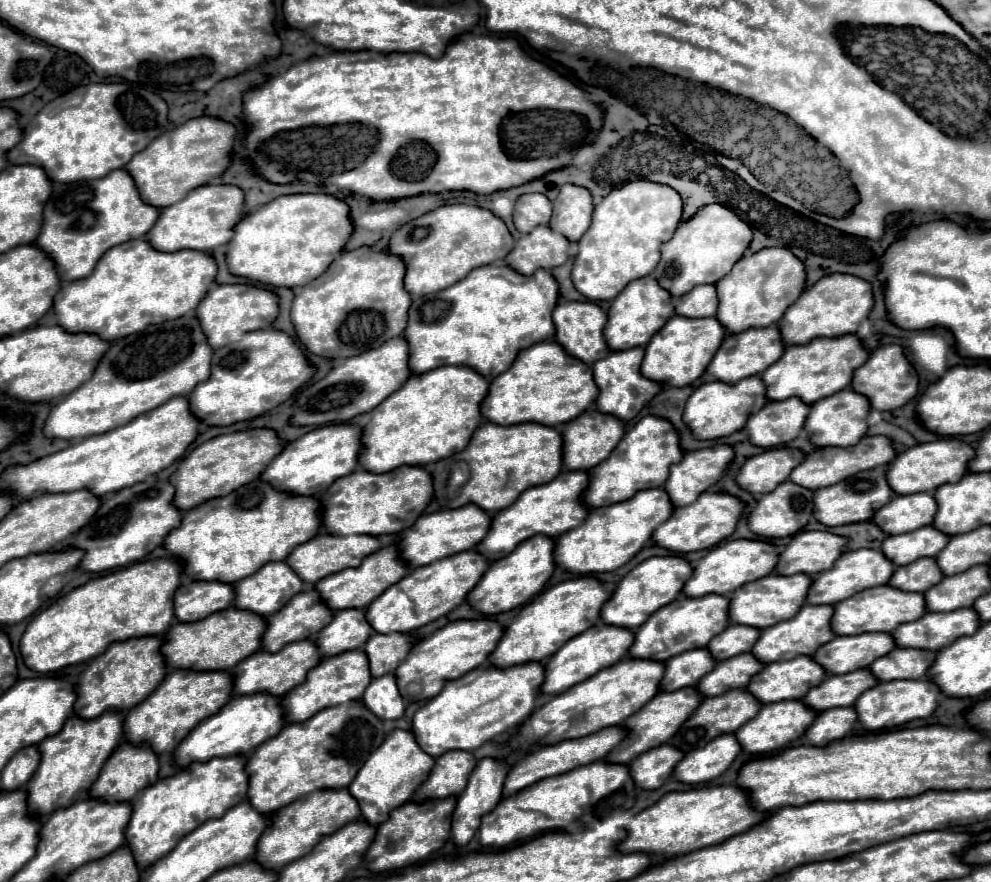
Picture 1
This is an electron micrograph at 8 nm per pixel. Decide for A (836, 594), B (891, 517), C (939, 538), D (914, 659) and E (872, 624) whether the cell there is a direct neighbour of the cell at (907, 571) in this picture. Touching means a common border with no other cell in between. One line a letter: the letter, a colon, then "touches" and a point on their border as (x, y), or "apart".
A: touches (892, 574)
B: apart
C: touches (915, 560)
D: apart
E: touches (904, 591)

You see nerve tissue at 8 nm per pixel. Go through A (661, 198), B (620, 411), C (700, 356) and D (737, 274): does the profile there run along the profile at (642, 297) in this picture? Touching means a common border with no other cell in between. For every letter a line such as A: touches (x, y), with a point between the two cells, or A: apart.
A: touches (628, 284)
B: touches (628, 348)
C: touches (659, 330)
D: apart

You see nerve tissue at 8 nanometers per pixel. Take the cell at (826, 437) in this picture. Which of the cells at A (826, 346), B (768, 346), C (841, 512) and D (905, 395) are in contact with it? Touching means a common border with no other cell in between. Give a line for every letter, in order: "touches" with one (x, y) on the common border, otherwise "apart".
A: touches (830, 394)
B: apart
C: apart
D: touches (862, 394)

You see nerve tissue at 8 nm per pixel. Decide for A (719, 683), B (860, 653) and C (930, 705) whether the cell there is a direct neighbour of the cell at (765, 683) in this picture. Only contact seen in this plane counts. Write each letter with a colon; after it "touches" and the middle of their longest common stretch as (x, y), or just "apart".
A: touches (755, 674)
B: touches (820, 664)
C: apart

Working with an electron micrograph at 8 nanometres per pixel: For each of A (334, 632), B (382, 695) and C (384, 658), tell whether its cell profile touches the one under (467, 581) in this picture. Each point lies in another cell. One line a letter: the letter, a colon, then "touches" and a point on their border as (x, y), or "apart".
A: touches (368, 621)
B: apart
C: touches (391, 632)

